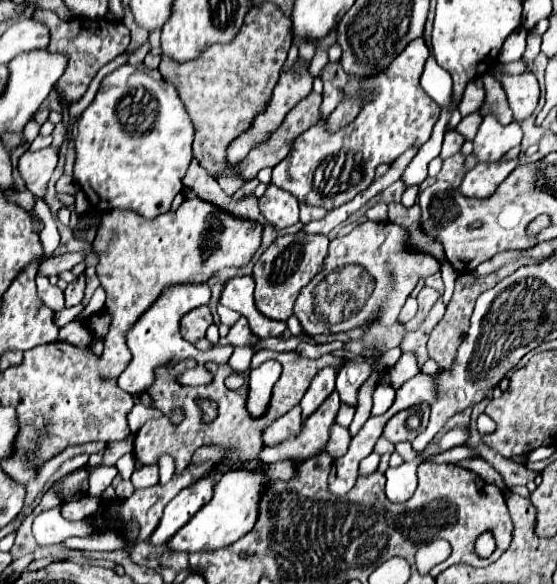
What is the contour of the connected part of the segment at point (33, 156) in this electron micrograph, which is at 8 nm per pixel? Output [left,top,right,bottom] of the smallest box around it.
[18,147,58,199]

